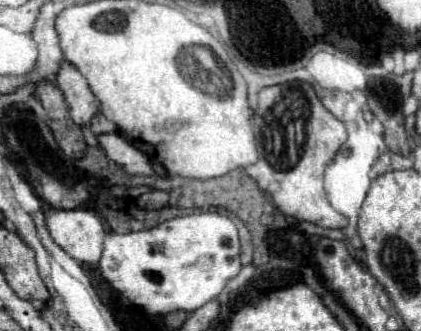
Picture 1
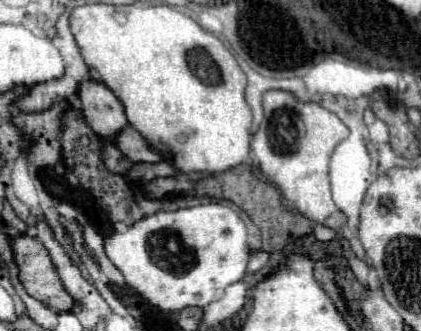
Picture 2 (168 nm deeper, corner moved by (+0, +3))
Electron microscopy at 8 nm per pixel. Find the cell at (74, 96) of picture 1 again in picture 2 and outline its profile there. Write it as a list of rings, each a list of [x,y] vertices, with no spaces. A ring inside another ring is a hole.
[[[86,81],[86,85],[78,91],[78,97],[82,99],[82,111],[88,125],[104,141],[114,141],[128,125],[124,105],[104,83]]]

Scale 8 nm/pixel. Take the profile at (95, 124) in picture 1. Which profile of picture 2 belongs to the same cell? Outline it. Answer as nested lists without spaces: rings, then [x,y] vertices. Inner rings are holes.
[[[128,125],[116,139],[116,147],[134,163],[158,163],[162,161],[162,155],[156,153],[146,139],[132,127]]]

